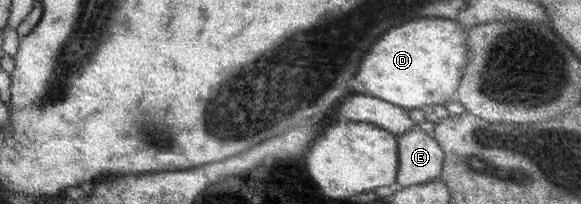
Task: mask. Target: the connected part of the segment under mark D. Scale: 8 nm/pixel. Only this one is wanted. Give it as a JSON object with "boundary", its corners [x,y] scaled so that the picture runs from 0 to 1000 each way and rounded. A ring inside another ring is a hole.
{"boundary":[[[725,88],[704,118],[694,118],[687,137],[676,137],[663,167],[663,186],[656,186],[639,235],[635,275],[625,289],[614,392],[632,461],[702,544],[742,520],[742,510],[769,510],[781,480],[806,309],[806,284],[800,275],[806,255],[802,142],[787,103],[754,88],[731,88],[731,98]]]}

